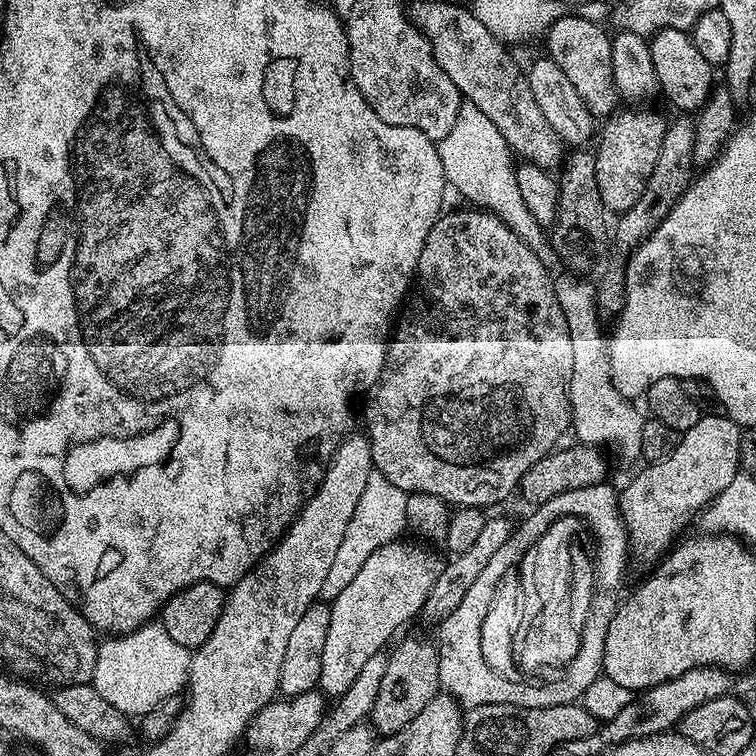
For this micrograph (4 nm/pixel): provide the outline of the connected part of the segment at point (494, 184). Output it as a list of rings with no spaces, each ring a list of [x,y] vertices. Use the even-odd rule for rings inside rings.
[[[461,103],[454,128],[450,130],[450,134],[446,134],[446,138],[439,140],[436,149],[438,158],[442,158],[445,181],[451,187],[453,184],[468,199],[465,201],[481,210],[493,212],[507,228],[518,234],[518,238],[522,238],[522,242],[526,242],[526,246],[530,246],[530,250],[534,250],[534,254],[538,254],[542,266],[549,270],[561,267],[560,255],[552,249],[552,241],[545,225],[540,224],[538,218],[534,218],[534,214],[526,210],[526,202],[522,202],[512,148],[506,138],[498,134],[498,126],[494,126],[494,122],[490,122],[490,118],[486,118],[486,114],[478,110],[478,106]]]

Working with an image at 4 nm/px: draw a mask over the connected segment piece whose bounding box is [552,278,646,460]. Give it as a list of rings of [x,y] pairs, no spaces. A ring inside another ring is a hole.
[[[553,279],[552,285],[566,314],[566,326],[570,330],[570,343],[574,350],[574,374],[570,374],[568,401],[572,407],[571,431],[582,444],[605,446],[609,444],[624,460],[637,459],[642,450],[642,426],[645,413],[635,408],[633,401],[612,385],[608,341],[606,332],[600,329],[601,313],[596,303],[597,289],[584,280]]]

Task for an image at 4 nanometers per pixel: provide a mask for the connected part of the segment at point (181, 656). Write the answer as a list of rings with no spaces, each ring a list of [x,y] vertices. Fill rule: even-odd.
[[[149,622],[132,632],[113,635],[96,649],[91,685],[119,712],[129,718],[145,716],[162,698],[177,695],[187,685],[188,667],[192,664],[189,649],[178,646],[164,625]]]

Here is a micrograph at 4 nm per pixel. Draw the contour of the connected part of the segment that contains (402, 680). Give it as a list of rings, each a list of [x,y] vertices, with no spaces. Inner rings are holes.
[[[408,636],[396,649],[388,652],[386,674],[382,674],[382,686],[378,688],[378,698],[374,702],[374,710],[370,724],[381,737],[400,732],[430,703],[435,696],[441,695],[440,671],[437,645],[420,636]]]

